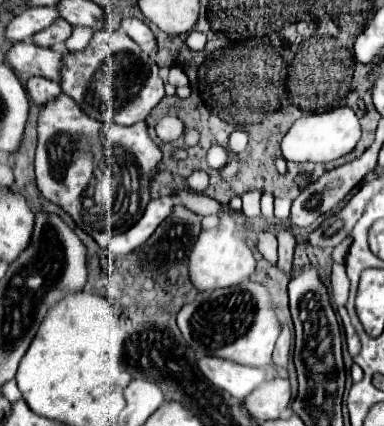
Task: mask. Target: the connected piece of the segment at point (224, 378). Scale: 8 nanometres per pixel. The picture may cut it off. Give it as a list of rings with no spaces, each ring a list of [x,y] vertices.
[[[204,356],[198,358],[198,368],[202,374],[216,386],[232,394],[234,398],[244,398],[258,386],[258,382],[266,380],[266,370],[254,370],[250,366],[242,366],[224,358]]]

